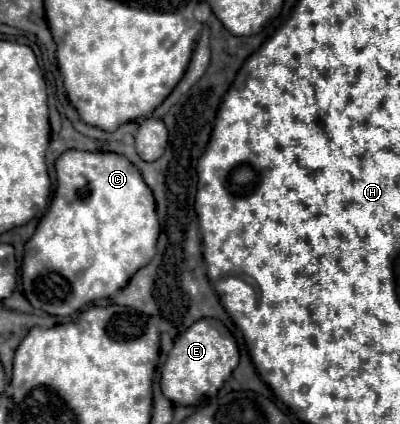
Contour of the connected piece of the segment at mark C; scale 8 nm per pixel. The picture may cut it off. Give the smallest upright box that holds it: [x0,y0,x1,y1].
[22,150,160,316]

